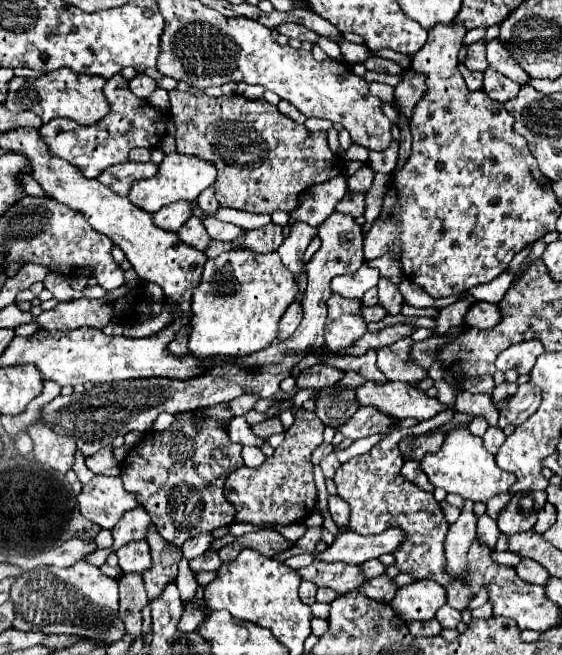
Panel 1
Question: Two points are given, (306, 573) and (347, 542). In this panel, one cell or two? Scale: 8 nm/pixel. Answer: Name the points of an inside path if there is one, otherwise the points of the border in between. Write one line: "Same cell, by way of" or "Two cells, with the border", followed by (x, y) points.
Two cells, with the border (315, 560), (328, 563), (342, 562), (347, 563), (348, 565), (360, 566)

